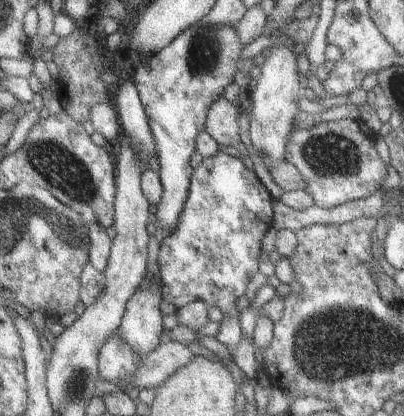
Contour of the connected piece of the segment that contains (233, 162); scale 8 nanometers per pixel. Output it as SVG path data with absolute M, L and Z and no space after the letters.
M220 151L214 156L202 158L197 168L192 170L187 192L173 234L169 232L159 245L157 256L160 275L159 292L162 300L176 309L182 308L193 300L205 302L207 309L216 306L223 314L223 320L219 322L219 332L215 339L227 347L227 351L233 355L242 337L236 302L244 295L247 283L258 272L259 250L262 250L261 240L272 225L273 200L254 172L245 168L239 156L233 158Z

